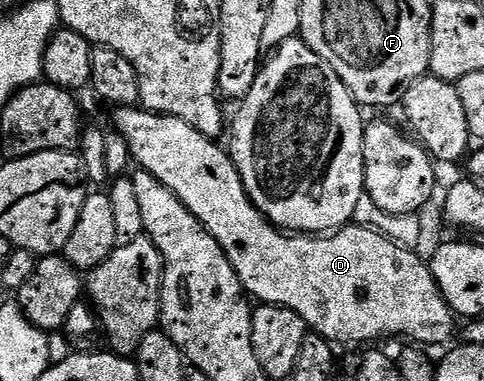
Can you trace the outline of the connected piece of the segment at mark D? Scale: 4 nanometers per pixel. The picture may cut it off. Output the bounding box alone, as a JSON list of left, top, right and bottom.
[114,106,458,346]

